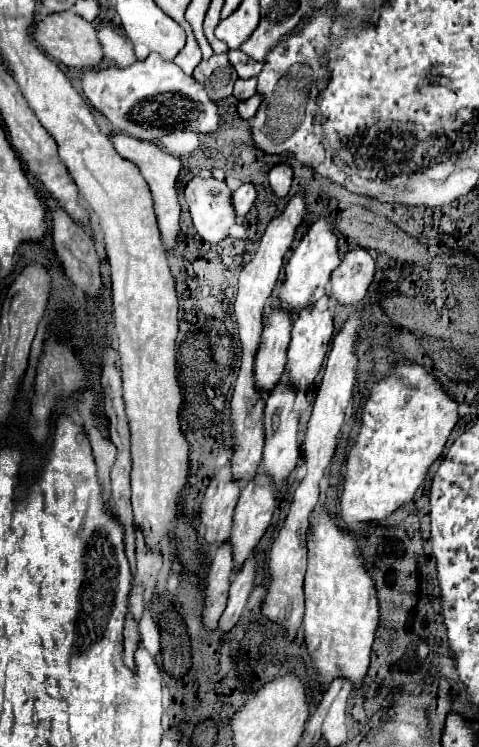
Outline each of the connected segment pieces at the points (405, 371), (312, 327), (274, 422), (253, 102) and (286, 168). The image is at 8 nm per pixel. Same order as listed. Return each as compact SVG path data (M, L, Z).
M400 362L378 386L372 388L372 394L364 406L360 434L356 444L350 446L346 454L346 482L340 496L340 516L344 522L352 524L364 520L384 520L398 508L398 504L410 502L418 486L424 482L430 464L442 454L442 448L456 422L456 402L446 394L446 390L442 390L436 378L420 364Z
M312 306L312 310L300 310L300 314L296 314L294 326L292 326L292 342L288 348L288 362L286 362L284 378L288 378L296 388L300 388L302 382L306 386L312 386L316 374L322 368L322 360L328 352L332 334L334 334L334 318L332 318L330 310L318 310L316 306Z
M284 378L270 390L270 396L266 400L266 410L264 410L264 430L266 430L266 446L264 446L264 464L262 468L274 478L276 486L280 486L290 472L296 468L296 462L300 458L300 446L298 446L298 426L300 420L294 412L294 400L296 400L296 390L284 382Z
M254 94L252 98L248 98L248 100L238 104L238 114L240 114L240 118L250 120L256 114L258 108L260 108L260 94Z
M280 162L270 168L268 176L270 176L270 186L272 186L274 194L286 196L290 190L290 184L292 184L292 166L288 162Z

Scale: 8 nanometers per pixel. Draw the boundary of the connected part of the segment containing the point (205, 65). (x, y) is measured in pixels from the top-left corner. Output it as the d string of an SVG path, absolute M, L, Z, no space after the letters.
M214 54L210 60L204 60L196 66L194 76L198 80L210 80L212 90L208 94L214 100L222 100L232 94L232 86L238 80L236 70L232 70L232 64L228 62L226 54Z

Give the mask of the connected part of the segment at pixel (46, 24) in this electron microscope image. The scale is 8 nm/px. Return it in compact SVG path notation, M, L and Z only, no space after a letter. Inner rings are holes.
M68 10L68 12L50 14L50 16L42 18L40 22L36 22L34 40L56 62L62 62L66 66L74 66L74 68L86 70L86 68L98 66L104 60L102 44L98 42L96 34L98 34L98 30L96 30L96 24L94 22L88 22L82 16L78 16L78 14L74 14L74 12Z

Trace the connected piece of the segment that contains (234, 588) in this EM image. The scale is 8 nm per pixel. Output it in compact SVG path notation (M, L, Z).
M252 556L248 562L244 562L244 566L232 576L232 584L230 584L230 598L228 598L228 606L224 610L224 614L220 616L218 628L222 632L228 632L240 618L248 594L254 586L254 578L256 578L256 568L258 568L258 560L256 556Z

